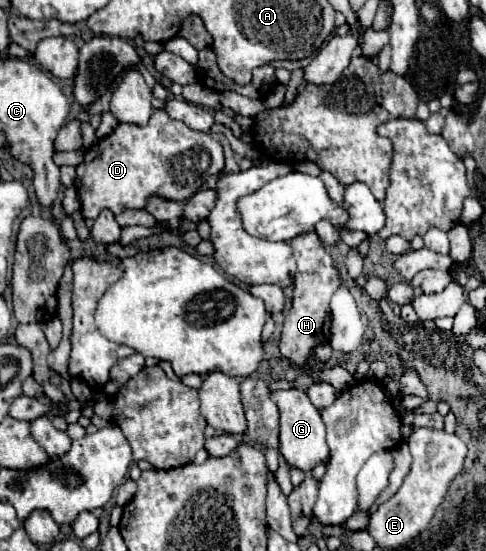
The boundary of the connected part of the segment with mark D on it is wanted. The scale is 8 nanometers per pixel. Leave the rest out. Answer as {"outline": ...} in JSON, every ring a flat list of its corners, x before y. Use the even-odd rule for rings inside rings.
{"outline":[[154,110,150,122,146,126,136,126,136,124,118,124,118,128,92,144,90,148,84,150,84,162,76,168,76,178,74,186,80,198,80,212,82,218,96,218,104,208,108,208,112,214,120,214,128,208,144,210,148,198,166,198,166,200,176,200,184,202,192,198,198,190,204,188,206,180,214,174,218,174,224,168,224,152,222,144,214,140,210,134,202,132,192,132,184,122,170,118,164,110]]}

